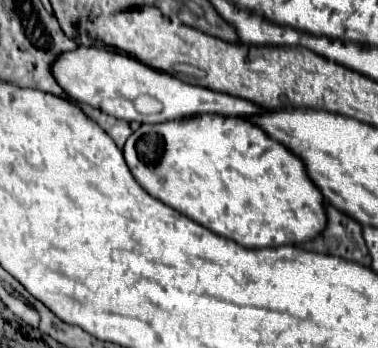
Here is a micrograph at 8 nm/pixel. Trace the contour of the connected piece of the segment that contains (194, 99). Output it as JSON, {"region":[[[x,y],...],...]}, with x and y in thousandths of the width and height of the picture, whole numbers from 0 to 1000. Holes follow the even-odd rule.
{"region":[[[206,135],[185,152],[164,158],[164,175],[143,187],[143,221],[153,221],[153,239],[175,250],[175,267],[196,279],[212,296],[233,296],[296,336],[333,342],[333,348],[370,348],[370,353],[429,353],[450,342],[481,342],[503,330],[529,330],[529,325],[577,325],[577,330],[619,330],[619,336],[672,336],[688,325],[704,325],[698,307],[651,290],[640,279],[619,279],[603,267],[577,267],[529,244],[503,244],[487,239],[444,210],[397,198],[376,187],[370,175],[339,170],[312,152],[280,152],[270,141],[249,135]],[[370,273],[407,279],[429,296],[429,319],[381,330],[360,313],[354,290]]]}

